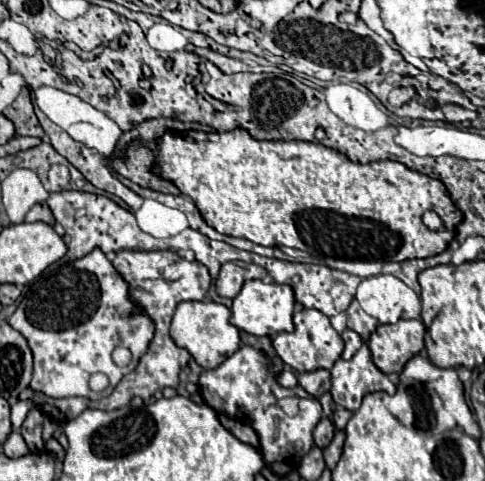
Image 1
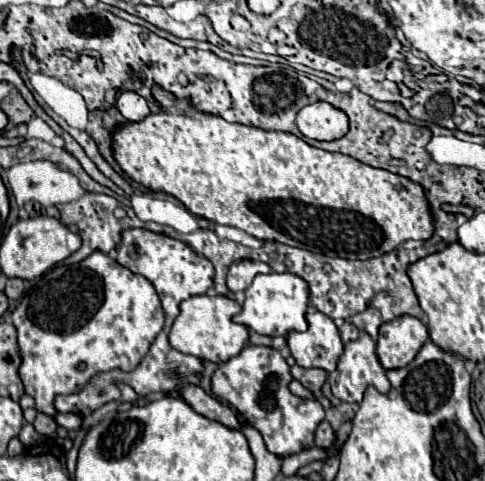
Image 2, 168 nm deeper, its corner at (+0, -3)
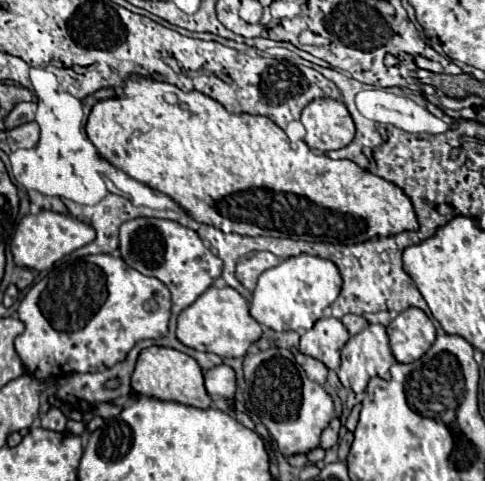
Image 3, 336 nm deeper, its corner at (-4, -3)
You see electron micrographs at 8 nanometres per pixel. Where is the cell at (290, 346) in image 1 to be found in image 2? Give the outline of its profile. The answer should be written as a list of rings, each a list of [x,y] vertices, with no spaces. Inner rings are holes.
[[[312,306],[306,312],[306,320],[306,332],[288,334],[288,348],[292,352],[292,358],[302,368],[322,368],[326,372],[332,372],[344,350],[338,328],[326,314],[318,312]]]

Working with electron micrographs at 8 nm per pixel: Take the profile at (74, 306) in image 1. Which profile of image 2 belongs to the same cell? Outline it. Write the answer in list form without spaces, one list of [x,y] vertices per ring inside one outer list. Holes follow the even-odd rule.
[[[94,252],[80,264],[70,266],[70,284],[66,274],[66,266],[54,266],[52,270],[42,274],[38,280],[32,282],[18,308],[12,312],[12,322],[18,330],[18,346],[22,352],[20,376],[24,390],[36,400],[36,410],[48,416],[56,416],[54,396],[76,394],[84,390],[98,372],[130,372],[132,368],[136,368],[136,364],[140,364],[140,360],[148,354],[154,338],[164,326],[164,310],[152,284],[144,276],[132,274],[128,268],[120,266],[104,252]],[[62,280],[66,280],[66,286],[60,286]],[[80,364],[84,364],[84,368],[80,368]]]

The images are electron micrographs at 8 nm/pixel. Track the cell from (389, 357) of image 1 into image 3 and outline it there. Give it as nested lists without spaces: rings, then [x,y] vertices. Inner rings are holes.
[[[406,308],[388,324],[390,348],[398,362],[414,362],[436,340],[436,328],[432,320],[420,308]]]

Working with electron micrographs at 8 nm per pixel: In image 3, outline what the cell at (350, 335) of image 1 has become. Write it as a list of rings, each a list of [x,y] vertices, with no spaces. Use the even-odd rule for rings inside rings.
[[[346,314],[346,316],[342,318],[342,324],[348,328],[348,332],[350,332],[352,336],[358,334],[358,332],[362,332],[362,330],[368,326],[366,318],[364,318],[364,316],[358,316],[358,314]]]

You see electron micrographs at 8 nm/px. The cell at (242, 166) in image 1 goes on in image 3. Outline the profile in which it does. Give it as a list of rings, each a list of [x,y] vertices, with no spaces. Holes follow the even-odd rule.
[[[132,74],[124,80],[120,96],[98,100],[92,106],[86,134],[98,154],[112,166],[170,196],[196,222],[216,226],[222,232],[358,244],[372,236],[392,236],[396,232],[416,230],[412,202],[396,188],[396,184],[362,170],[350,160],[332,160],[324,154],[316,154],[306,142],[292,146],[286,132],[270,118],[230,114],[214,98],[196,90],[182,92],[174,84]]]

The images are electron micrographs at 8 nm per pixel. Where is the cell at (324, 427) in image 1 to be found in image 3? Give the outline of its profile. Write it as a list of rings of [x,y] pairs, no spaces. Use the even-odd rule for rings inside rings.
[[[334,418],[332,422],[330,422],[330,426],[322,432],[322,448],[324,450],[328,450],[328,448],[332,448],[336,442],[338,442],[338,432],[340,432],[340,420],[338,418]]]

